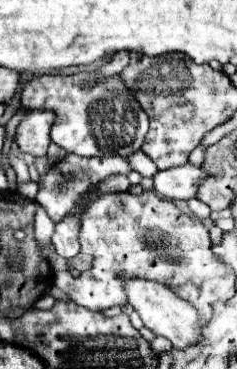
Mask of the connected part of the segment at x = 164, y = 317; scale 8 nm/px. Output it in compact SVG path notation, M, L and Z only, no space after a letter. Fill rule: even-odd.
M125 279L125 293L127 293L127 303L139 313L143 319L143 325L151 329L155 335L167 337L173 347L185 347L191 345L201 337L201 331L205 323L199 321L199 313L181 297L177 297L169 287L155 283L155 281L145 281L145 279Z

